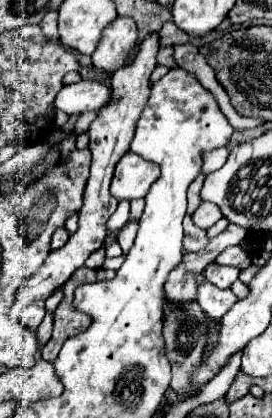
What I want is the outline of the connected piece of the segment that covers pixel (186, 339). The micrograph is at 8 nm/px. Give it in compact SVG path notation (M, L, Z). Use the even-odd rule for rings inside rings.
M164 297L164 329L162 329L162 335L166 341L166 357L172 365L172 383L170 383L172 389L182 391L184 387L190 385L190 373L194 371L194 367L202 359L202 353L208 345L208 325L210 325L210 319L200 309L200 305L196 301L190 301L188 305L172 305Z

